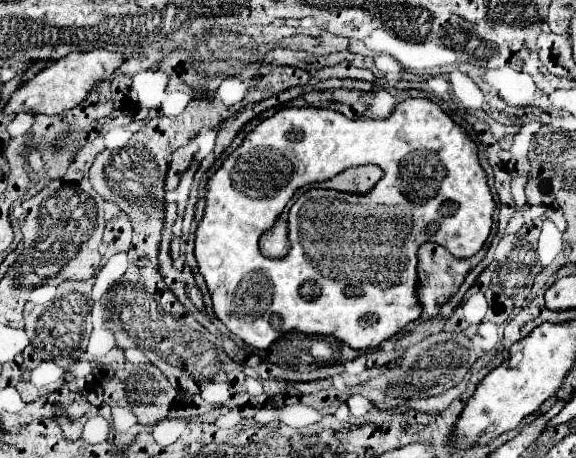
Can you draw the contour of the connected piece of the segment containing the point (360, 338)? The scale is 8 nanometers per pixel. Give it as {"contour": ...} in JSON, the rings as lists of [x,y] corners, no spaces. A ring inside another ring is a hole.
{"contour":[[[405,99],[403,103],[399,103],[395,107],[395,113],[391,113],[387,119],[347,119],[345,115],[331,111],[331,109],[285,107],[285,109],[279,109],[273,117],[263,119],[243,139],[243,143],[223,161],[223,165],[211,175],[211,181],[205,187],[205,215],[197,227],[197,237],[195,237],[195,259],[197,259],[199,273],[203,275],[203,279],[207,283],[215,315],[223,321],[223,325],[233,335],[241,337],[241,341],[245,341],[247,345],[251,345],[255,349],[269,349],[281,335],[285,335],[289,331],[297,331],[297,333],[305,333],[305,335],[333,335],[335,339],[347,343],[351,349],[369,349],[369,347],[377,347],[381,341],[393,337],[407,323],[419,319],[419,315],[421,315],[421,305],[419,305],[417,293],[415,293],[419,245],[425,241],[435,241],[435,243],[443,245],[445,249],[449,249],[449,253],[453,253],[453,257],[461,257],[461,259],[473,257],[483,247],[485,239],[489,237],[489,231],[493,225],[493,211],[495,211],[495,203],[493,203],[493,195],[487,187],[487,175],[477,159],[477,145],[469,139],[469,135],[459,125],[455,125],[441,111],[441,107],[437,103],[433,103],[429,99]],[[357,165],[379,165],[383,169],[381,181],[377,181],[375,189],[371,193],[367,193],[367,205],[365,205],[365,201],[361,201],[361,195],[351,193],[351,195],[347,195],[347,201],[343,201],[341,205],[335,207],[337,211],[331,213],[333,215],[331,221],[329,219],[317,221],[315,227],[289,227],[291,249],[305,249],[305,253],[309,253],[309,257],[313,257],[313,259],[267,259],[261,255],[261,251],[257,247],[259,237],[275,223],[277,215],[283,211],[283,207],[287,205],[287,201],[293,197],[293,193],[299,187],[333,179],[343,169],[357,167]]]}

